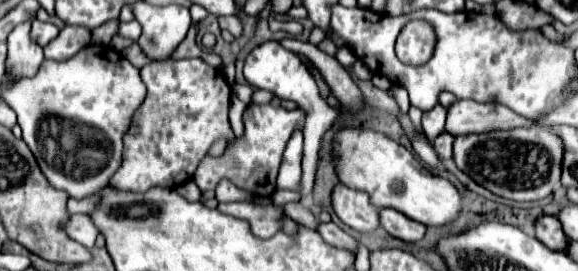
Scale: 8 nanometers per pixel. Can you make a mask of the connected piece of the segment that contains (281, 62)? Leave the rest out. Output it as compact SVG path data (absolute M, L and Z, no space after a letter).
M271 40L265 42L261 46L257 46L245 60L245 78L251 80L251 86L255 88L265 88L269 92L273 92L277 98L283 100L293 100L295 104L299 104L299 108L307 114L305 118L305 126L303 126L303 180L301 180L301 196L311 194L313 192L313 180L315 180L315 168L317 168L317 152L319 152L319 140L325 134L325 130L329 130L337 118L339 112L335 108L331 108L317 92L317 84L315 78L311 76L309 68L301 62L301 58L295 52L285 50L279 42Z

